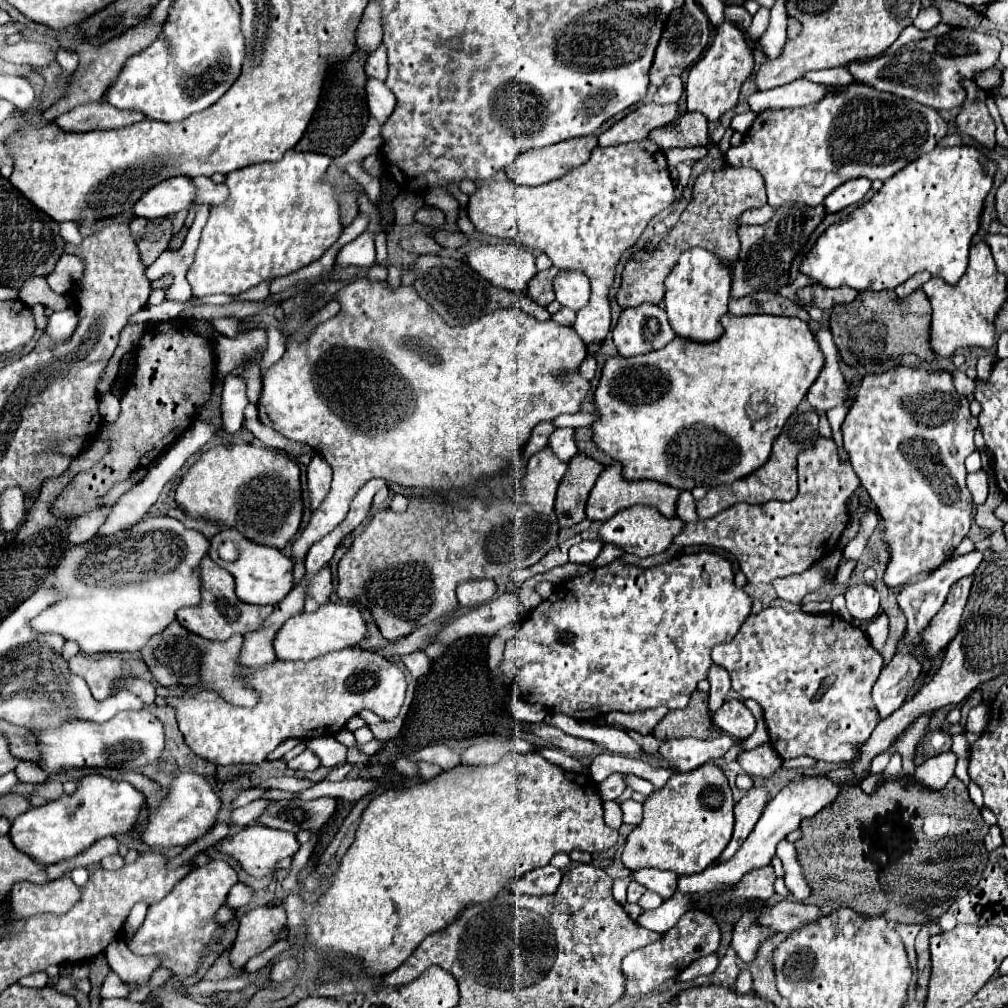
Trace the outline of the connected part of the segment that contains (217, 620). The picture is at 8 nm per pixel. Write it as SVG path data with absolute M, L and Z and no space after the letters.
M209 556L201 560L201 604L181 608L177 612L177 622L189 632L199 634L209 640L227 640L231 634L247 634L261 626L261 622L273 612L273 606L251 606L239 602L235 596L233 576L217 566Z

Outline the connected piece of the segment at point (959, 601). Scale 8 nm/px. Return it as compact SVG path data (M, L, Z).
M973 576L961 578L951 588L943 608L937 612L937 616L933 616L931 626L923 632L923 642L927 644L929 656L935 656L939 650L943 650L949 644L949 640L953 640L953 636L957 636L971 584L973 584Z

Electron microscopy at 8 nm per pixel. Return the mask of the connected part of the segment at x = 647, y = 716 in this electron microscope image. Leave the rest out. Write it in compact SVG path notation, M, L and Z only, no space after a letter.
M653 708L645 712L635 712L635 714L625 714L625 712L609 712L607 714L607 724L609 726L619 726L625 730L635 730L641 734L653 732L657 722L669 712L669 708Z

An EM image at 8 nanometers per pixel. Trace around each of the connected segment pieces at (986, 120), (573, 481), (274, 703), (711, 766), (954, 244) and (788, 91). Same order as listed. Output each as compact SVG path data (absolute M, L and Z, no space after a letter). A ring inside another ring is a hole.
M961 80L965 88L965 102L955 118L955 128L959 134L971 136L975 142L985 146L987 150L995 148L995 122L985 106L987 94L973 80Z
M577 452L567 464L567 476L561 480L555 500L555 512L561 528L569 528L585 520L585 500L597 476L603 472L599 462L581 452Z
M343 648L341 652L331 652L307 662L285 662L275 660L265 668L249 672L243 676L243 682L257 690L259 702L253 708L233 706L229 704L217 690L199 690L195 694L179 696L173 704L177 714L177 724L181 734L185 736L185 744L203 760L209 760L217 766L231 766L231 764L261 764L269 752L273 752L283 740L299 738L309 740L317 736L333 736L345 728L349 718L357 716L361 710L375 712L381 720L393 720L405 700L405 674L403 670L379 656L373 650L363 648Z
M705 762L699 768L685 772L685 774L673 774L663 788L657 788L643 804L643 820L639 826L633 828L633 832L627 838L625 850L623 850L623 864L629 870L639 868L659 868L659 870L671 870L679 876L685 874L697 874L709 868L719 854L725 850L725 846L731 840L733 832L733 794L727 776L723 770L713 762Z
M973 146L935 148L933 152L919 156L901 172L891 176L873 198L859 208L851 220L831 224L805 254L801 262L801 274L809 276L823 288L849 286L855 290L893 290L911 278L915 272L929 272L949 284L957 284L967 270L967 254L973 234L979 228L979 216L983 200L991 190L995 164L987 162Z
M799 78L791 84L765 90L765 92L755 92L749 98L749 106L755 114L767 110L767 108L795 108L795 106L807 106L817 100L821 100L825 94L825 88L821 84L813 84L805 78Z

